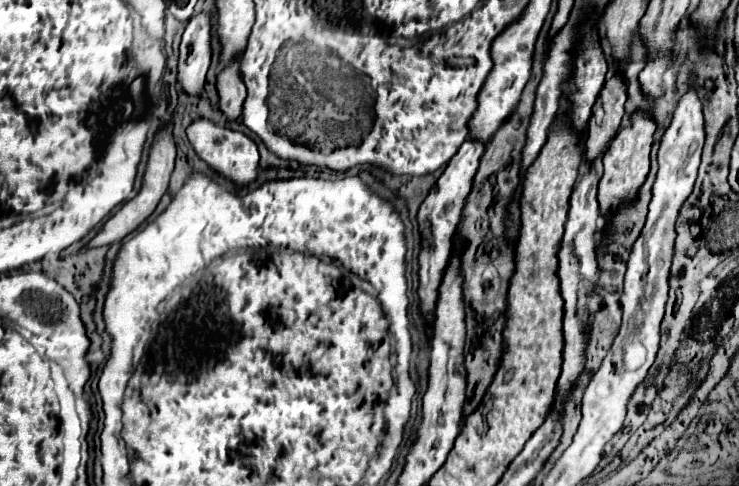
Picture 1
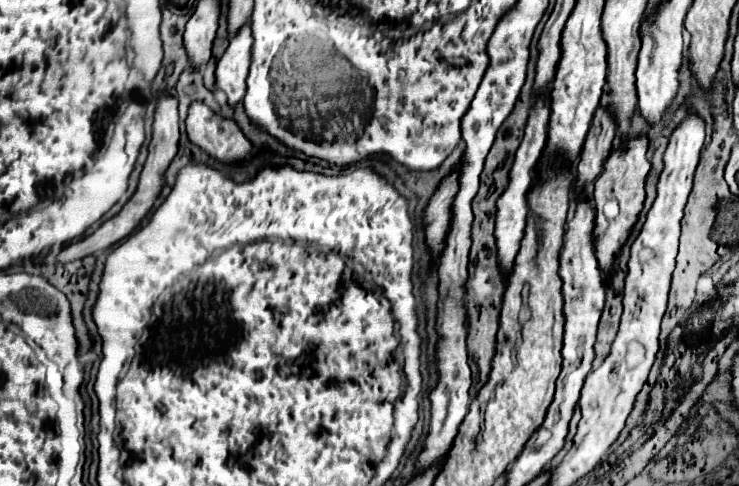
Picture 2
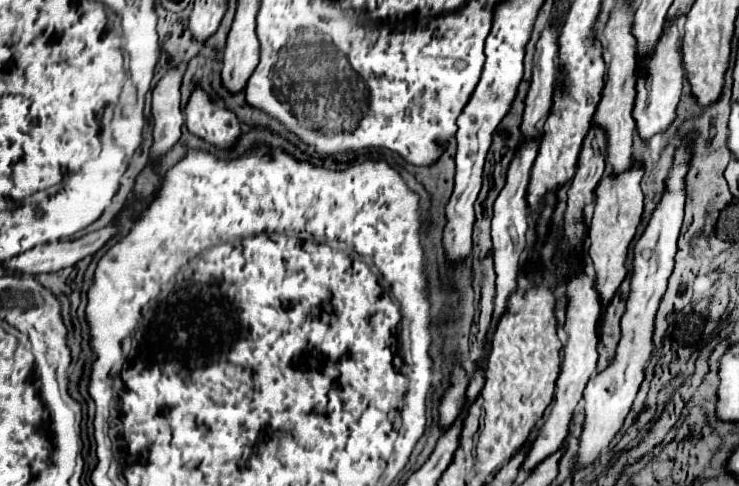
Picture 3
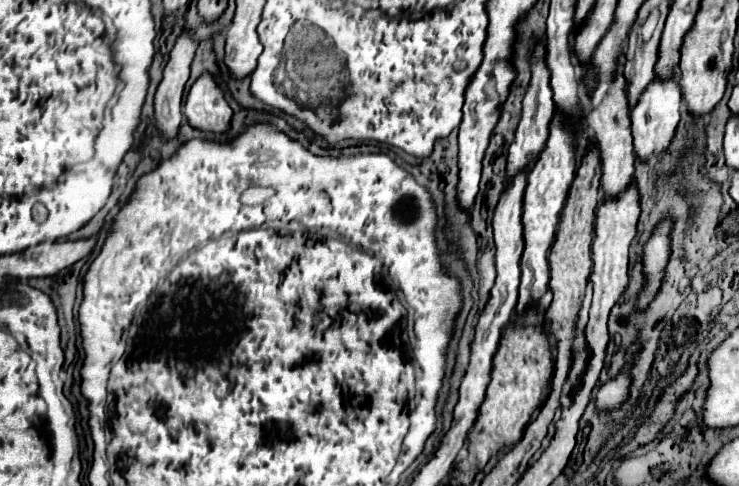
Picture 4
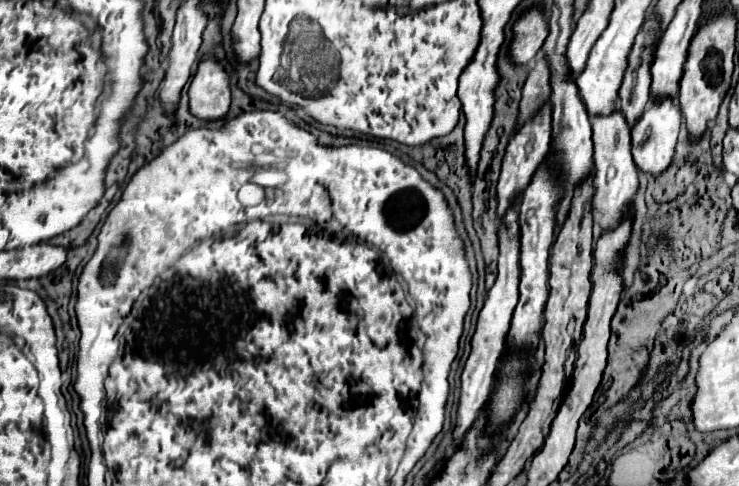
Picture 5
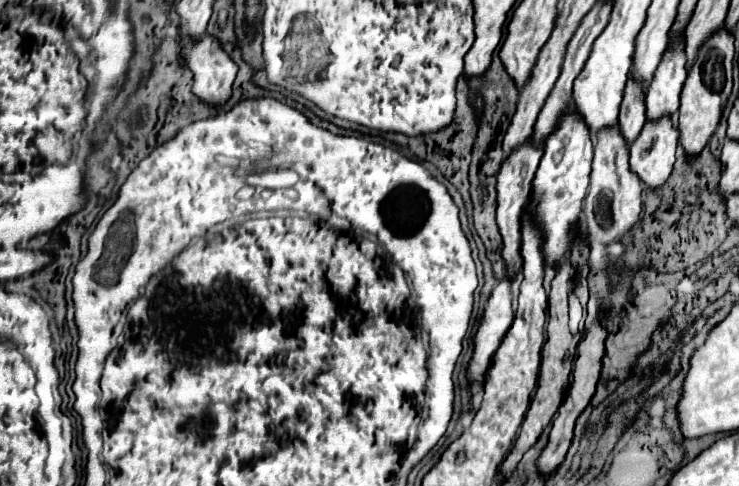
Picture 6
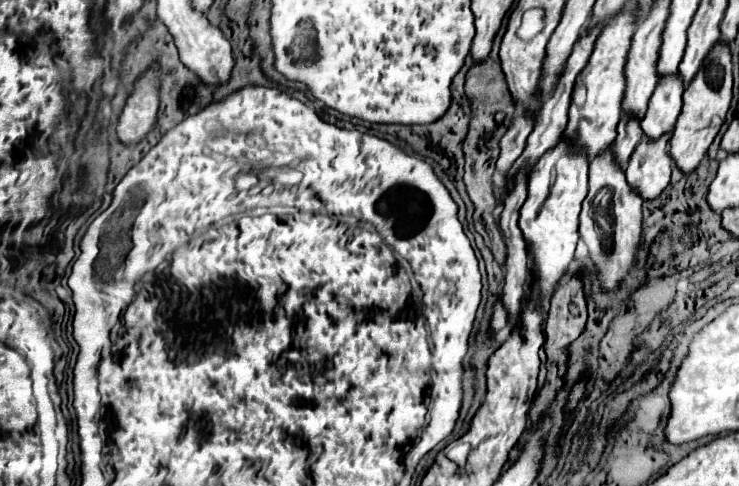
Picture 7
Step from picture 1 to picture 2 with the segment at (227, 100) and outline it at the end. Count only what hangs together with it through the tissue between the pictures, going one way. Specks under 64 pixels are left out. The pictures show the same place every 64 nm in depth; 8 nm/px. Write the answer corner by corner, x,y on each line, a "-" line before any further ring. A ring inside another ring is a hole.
250,26
242,28
240,34
230,40
228,50
216,68
216,86
226,94
228,106
236,106
246,96
246,76
250,66

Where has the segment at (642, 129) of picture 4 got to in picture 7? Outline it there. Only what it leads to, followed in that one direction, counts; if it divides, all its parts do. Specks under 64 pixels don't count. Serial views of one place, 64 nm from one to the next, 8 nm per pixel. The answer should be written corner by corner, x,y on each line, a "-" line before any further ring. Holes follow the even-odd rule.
668,132
668,136
660,136
660,140
642,140
636,146
636,152
632,152
632,160
628,162
626,168
626,178
630,182
630,186
634,186
642,198
656,198
670,182
670,172
672,172
672,156
668,152
668,138
672,136
672,132

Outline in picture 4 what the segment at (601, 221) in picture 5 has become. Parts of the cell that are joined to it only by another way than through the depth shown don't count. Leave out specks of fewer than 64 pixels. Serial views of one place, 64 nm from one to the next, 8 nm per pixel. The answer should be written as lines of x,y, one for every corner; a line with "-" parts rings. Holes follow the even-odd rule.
622,68
616,72
616,76
610,82
608,92
604,94
602,102
586,114
586,124
590,126
590,132
594,130
596,144
602,158
602,192
604,196
622,192
634,178
634,146
632,146
632,122
630,122
630,108
628,108
628,96
624,94
624,74

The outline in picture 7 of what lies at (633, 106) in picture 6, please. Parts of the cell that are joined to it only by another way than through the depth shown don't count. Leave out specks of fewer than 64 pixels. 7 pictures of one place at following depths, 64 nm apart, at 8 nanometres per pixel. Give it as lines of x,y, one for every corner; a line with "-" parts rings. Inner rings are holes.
622,112
620,124
618,124
618,136
614,142
614,154
620,164
628,162
632,150
642,140
642,134
644,132
640,132
640,120
636,120
636,116
628,116
628,112

